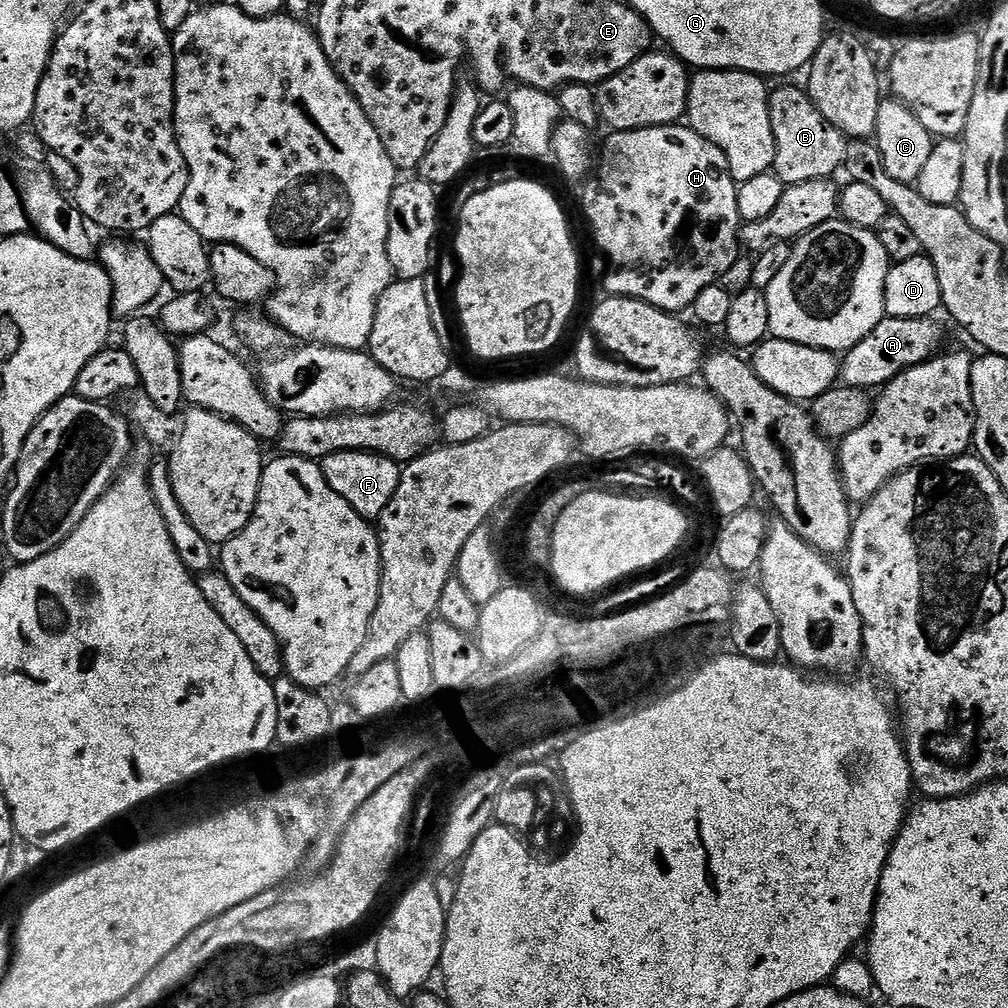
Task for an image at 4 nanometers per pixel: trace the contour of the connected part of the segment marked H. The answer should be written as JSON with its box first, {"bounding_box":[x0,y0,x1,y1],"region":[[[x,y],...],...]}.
{"bounding_box":[580,122,742,314],"region":[[[677,122],[674,124],[650,124],[647,128],[626,128],[611,133],[612,137],[604,144],[604,153],[600,156],[600,165],[583,181],[584,193],[580,196],[580,204],[584,207],[584,216],[592,227],[592,236],[598,247],[604,251],[608,259],[608,273],[604,276],[605,293],[608,296],[629,296],[635,300],[646,302],[664,312],[680,314],[683,308],[691,309],[698,294],[711,284],[719,281],[723,274],[738,258],[740,251],[739,230],[742,226],[738,210],[738,182],[728,169],[726,154],[714,142],[710,142],[702,134],[695,132],[690,126]]]}

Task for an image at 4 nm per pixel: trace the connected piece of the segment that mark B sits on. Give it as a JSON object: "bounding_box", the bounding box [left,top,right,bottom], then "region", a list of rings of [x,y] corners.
{"bounding_box":[768,87,849,186],"region":[[[803,87],[800,88],[775,88],[771,89],[770,95],[768,97],[768,109],[770,110],[770,122],[772,123],[772,129],[774,130],[774,142],[776,143],[776,157],[772,163],[772,168],[774,169],[775,176],[780,179],[785,186],[790,184],[801,184],[802,182],[812,182],[814,180],[826,180],[835,177],[835,172],[838,173],[844,167],[844,155],[849,146],[849,141],[846,139],[843,132],[837,130],[837,128],[827,120],[818,110],[818,106],[814,106],[814,102],[808,96],[807,91]]]}

